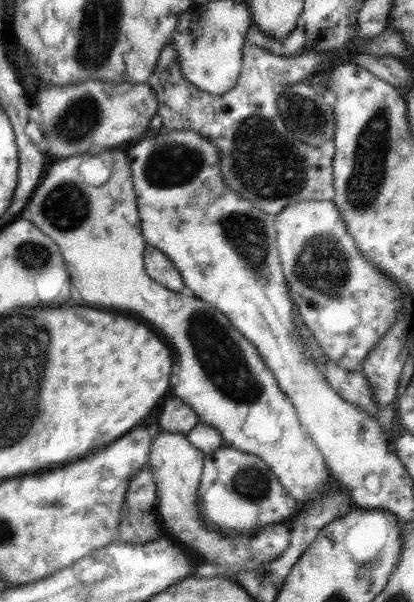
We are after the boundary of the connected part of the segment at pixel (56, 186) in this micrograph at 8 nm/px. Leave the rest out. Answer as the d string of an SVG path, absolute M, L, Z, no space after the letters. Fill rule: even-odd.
M73 155L50 162L20 218L31 221L59 246L77 299L91 307L133 315L171 346L180 367L177 373L179 383L170 389L168 396L178 397L192 407L200 423L212 425L219 431L225 445L260 457L299 505L314 499L316 491L331 480L329 469L272 371L260 358L255 346L243 338L217 308L194 296L171 291L147 276L144 258L147 242L141 234L133 182L111 183L111 187L107 182L100 186L89 185L83 181L78 168L83 158L82 155Z

